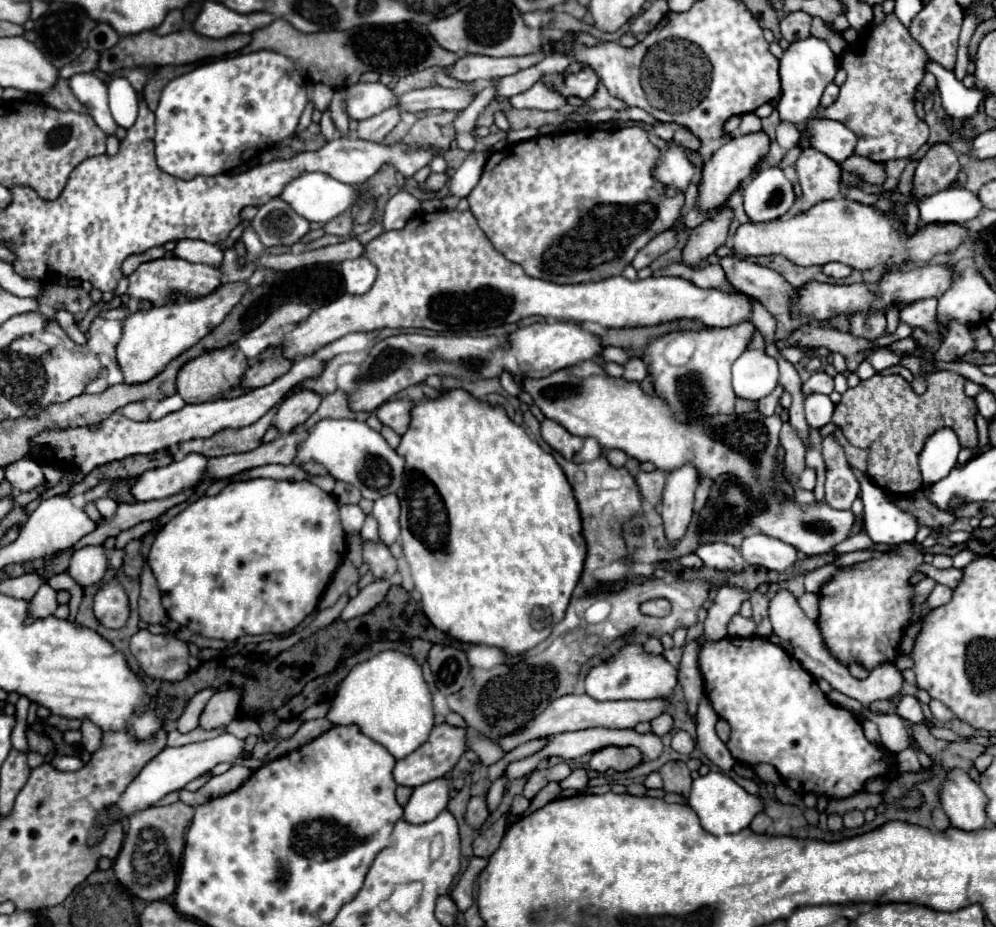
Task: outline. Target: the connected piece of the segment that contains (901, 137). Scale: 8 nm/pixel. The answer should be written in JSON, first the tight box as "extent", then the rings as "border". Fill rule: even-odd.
{"extent":[816,14,928,162],"border":[[[886,14],[882,24],[848,44],[842,58],[846,82],[840,88],[840,96],[830,108],[818,110],[816,116],[838,120],[850,128],[858,136],[856,156],[874,162],[908,158],[928,140],[926,122],[914,114],[916,88],[926,74],[926,64],[926,50],[908,34],[896,14]]]}

